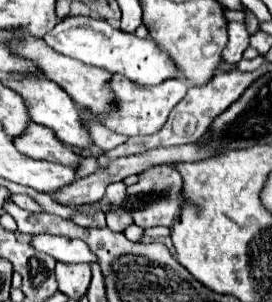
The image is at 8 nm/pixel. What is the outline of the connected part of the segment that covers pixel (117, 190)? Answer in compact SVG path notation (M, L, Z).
M114 182L106 188L106 200L112 204L122 204L126 198L126 186L124 182Z

